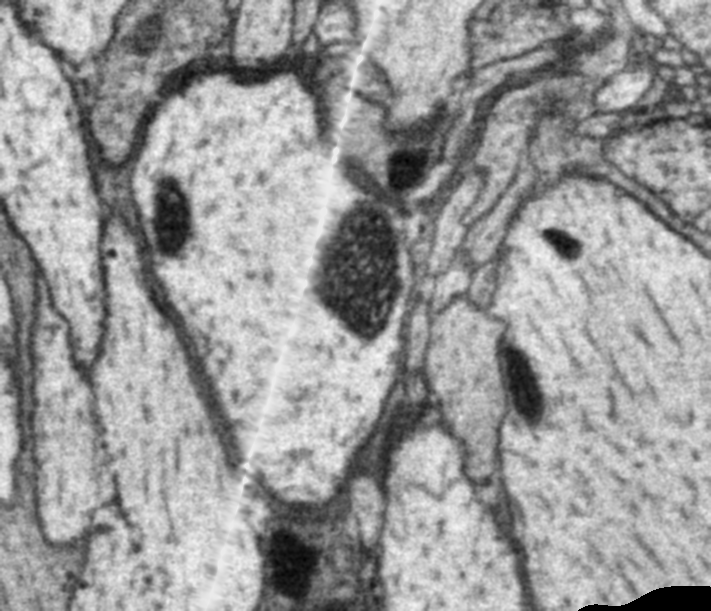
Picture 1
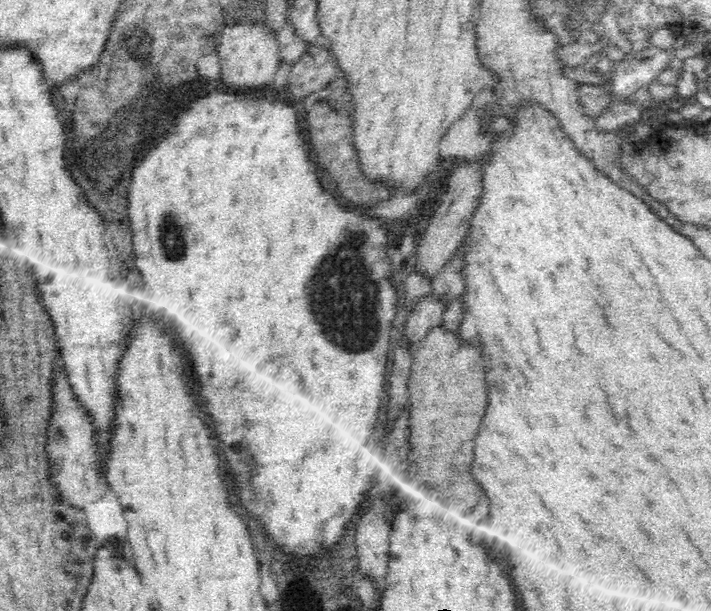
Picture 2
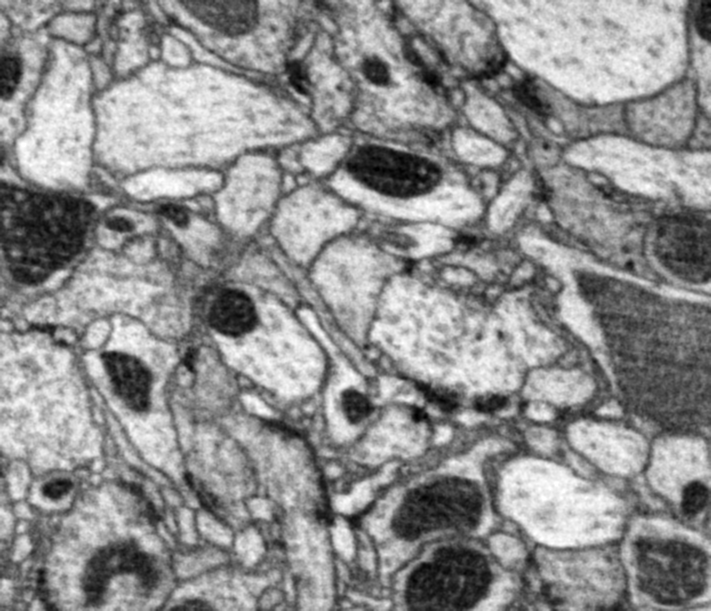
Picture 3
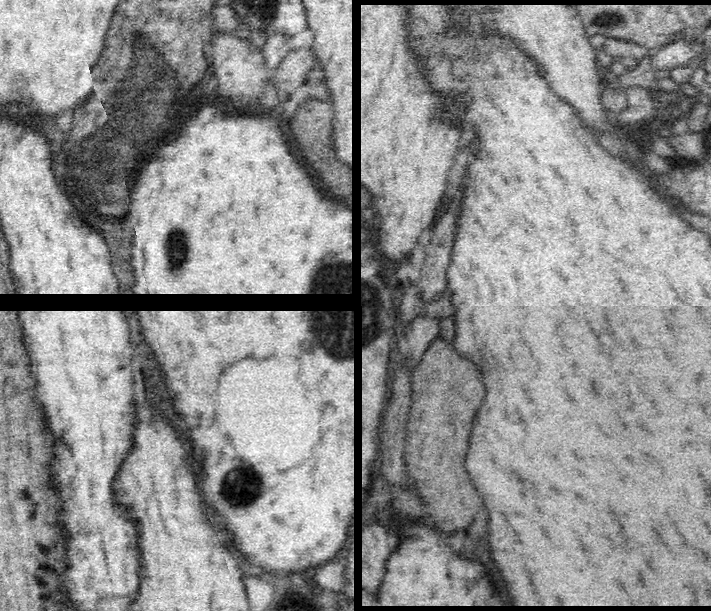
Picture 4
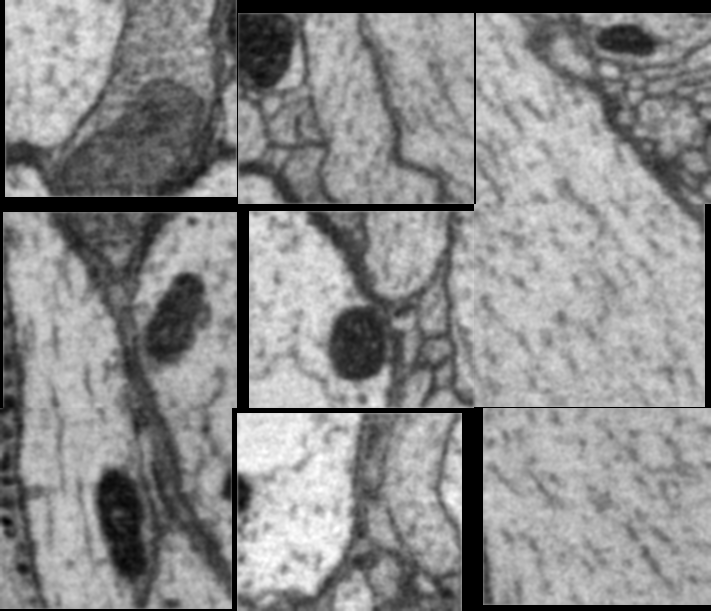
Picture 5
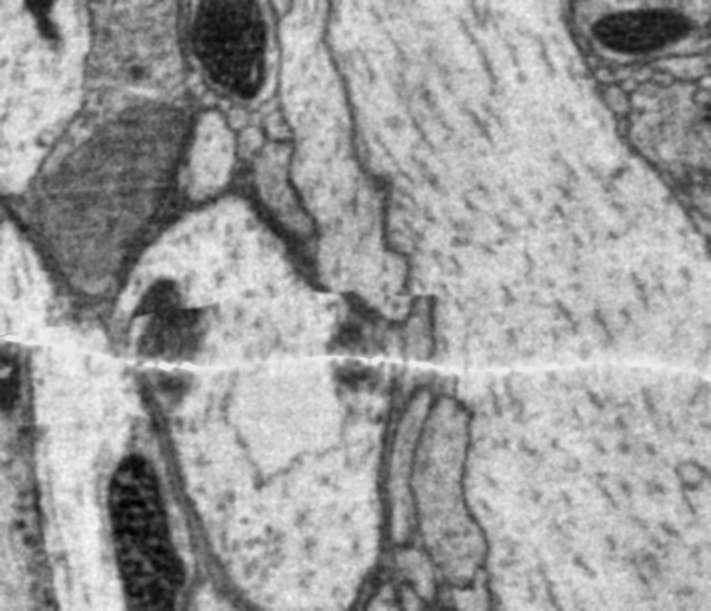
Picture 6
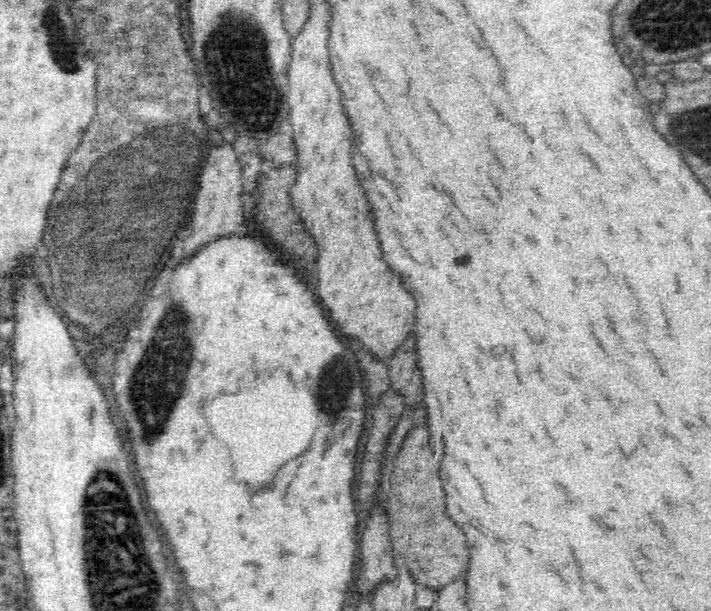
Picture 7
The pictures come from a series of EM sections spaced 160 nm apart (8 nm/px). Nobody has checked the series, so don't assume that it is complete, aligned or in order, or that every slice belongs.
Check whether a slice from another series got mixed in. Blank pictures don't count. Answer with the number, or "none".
3

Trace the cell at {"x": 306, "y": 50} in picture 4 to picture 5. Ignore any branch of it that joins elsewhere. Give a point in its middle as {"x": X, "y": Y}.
{"x": 283, "y": 129}

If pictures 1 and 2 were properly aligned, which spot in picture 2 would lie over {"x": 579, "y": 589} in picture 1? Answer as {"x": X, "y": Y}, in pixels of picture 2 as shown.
{"x": 584, "y": 597}

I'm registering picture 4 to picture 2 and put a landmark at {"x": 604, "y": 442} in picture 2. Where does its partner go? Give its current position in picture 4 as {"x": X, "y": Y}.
{"x": 613, "y": 430}

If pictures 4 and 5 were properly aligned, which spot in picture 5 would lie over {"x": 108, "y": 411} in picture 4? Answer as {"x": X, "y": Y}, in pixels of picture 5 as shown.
{"x": 109, "y": 405}

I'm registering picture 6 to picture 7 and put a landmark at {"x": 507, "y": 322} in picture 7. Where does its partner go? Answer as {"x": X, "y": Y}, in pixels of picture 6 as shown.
{"x": 508, "y": 329}

